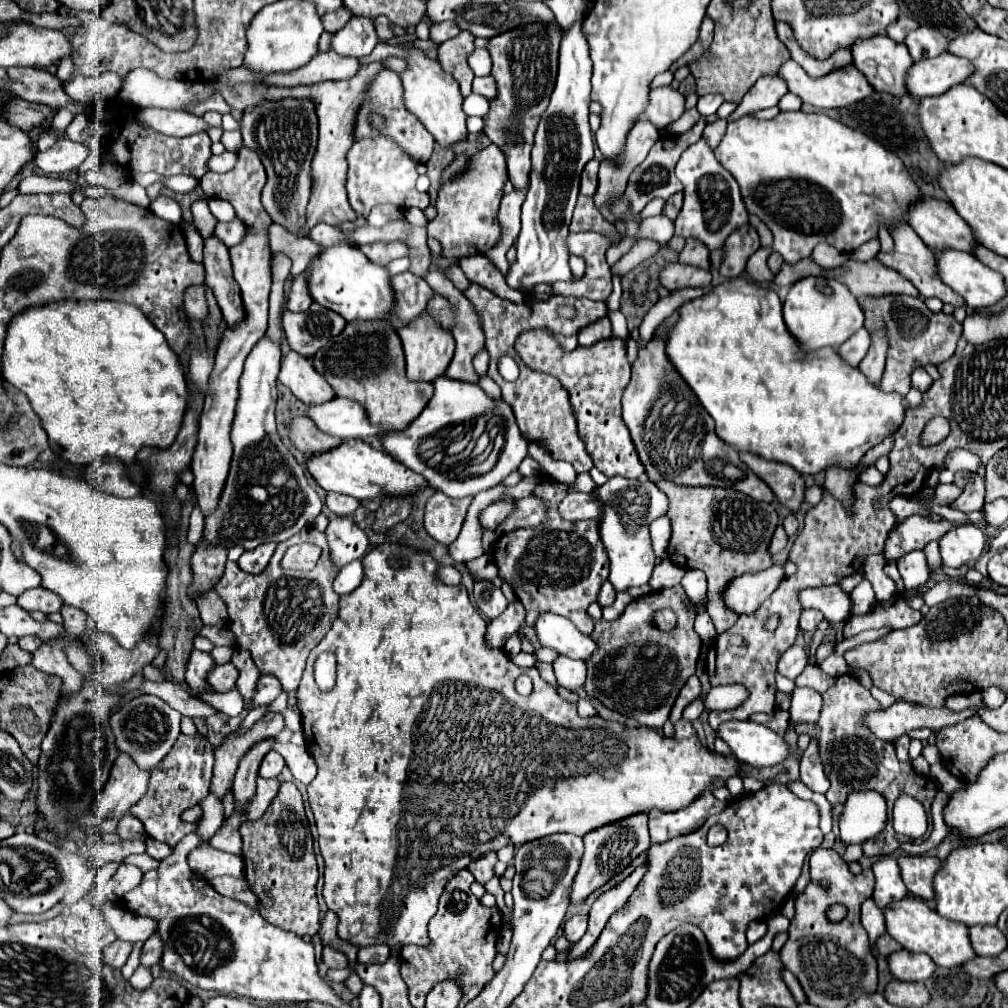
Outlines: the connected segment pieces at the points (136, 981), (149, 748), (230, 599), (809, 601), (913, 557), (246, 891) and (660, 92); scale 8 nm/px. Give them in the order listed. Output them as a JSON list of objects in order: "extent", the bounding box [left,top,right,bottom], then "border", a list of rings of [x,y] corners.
[{"extent":[128,966,152,990],"border":[[[138,966],[138,970],[134,972],[134,976],[132,976],[128,982],[130,982],[130,986],[134,986],[134,990],[146,990],[146,986],[150,986],[150,984],[152,984],[150,968]]]},{"extent":[110,696,180,768],"border":[[[138,696],[120,706],[110,718],[112,732],[116,736],[116,746],[120,752],[126,752],[142,768],[156,768],[158,762],[170,752],[178,734],[180,734],[180,714],[162,698],[156,696]]]},{"extent":[214,526,338,692],"border":[[[306,526],[304,530],[306,542],[322,546],[322,556],[314,570],[306,574],[282,570],[278,564],[282,558],[282,544],[278,544],[262,574],[246,574],[236,562],[228,560],[218,586],[214,586],[228,608],[226,628],[234,632],[236,648],[248,650],[260,672],[274,672],[286,692],[298,688],[308,652],[324,638],[338,612],[338,594],[332,588],[336,568],[328,556],[326,536],[314,526]]]},{"extent":[800,584,852,622],"border":[[[838,584],[806,588],[800,592],[800,602],[804,608],[820,610],[828,622],[846,622],[852,614],[852,596]]]},{"extent":[896,550,930,590],"border":[[[914,550],[910,554],[904,554],[902,558],[898,558],[896,566],[898,566],[908,590],[918,590],[918,588],[922,588],[926,584],[930,570],[928,570],[924,552]]]},{"extent":[210,876,258,906],"border":[[[220,876],[220,878],[212,878],[210,880],[212,888],[224,896],[242,900],[250,906],[258,906],[258,898],[252,894],[252,890],[248,888],[244,878],[234,878],[234,876]]]},{"extent":[638,86,684,130],"border":[[[666,86],[666,88],[650,90],[648,106],[644,114],[638,116],[638,120],[648,120],[660,130],[670,122],[678,120],[682,112],[684,112],[684,96],[678,90],[672,90],[670,86]]]}]

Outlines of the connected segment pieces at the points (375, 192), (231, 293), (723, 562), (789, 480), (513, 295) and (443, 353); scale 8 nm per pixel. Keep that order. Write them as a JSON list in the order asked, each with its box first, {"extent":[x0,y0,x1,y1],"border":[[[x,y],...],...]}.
[{"extent":[346,136,430,216],"border":[[[378,136],[354,142],[346,158],[348,158],[348,180],[346,180],[348,202],[352,210],[358,212],[360,216],[366,216],[366,212],[370,212],[370,208],[380,202],[392,202],[400,208],[416,206],[420,210],[426,210],[426,206],[430,204],[428,194],[420,194],[414,188],[418,178],[416,164],[392,140]]]},{"extent":[204,236,242,326],"border":[[[210,236],[204,242],[204,270],[206,270],[206,280],[204,284],[212,288],[216,302],[224,314],[224,320],[228,326],[236,324],[242,316],[242,298],[238,284],[232,278],[232,264],[228,256],[228,248],[216,238]]]},{"extent":[656,480,778,634],"border":[[[666,480],[656,482],[656,486],[670,500],[670,508],[666,514],[672,522],[668,558],[684,570],[700,568],[706,574],[712,602],[708,614],[716,626],[716,632],[722,634],[732,624],[736,624],[738,616],[724,608],[724,604],[718,600],[718,592],[734,576],[740,576],[744,572],[754,574],[772,566],[768,544],[778,524],[778,514],[772,504],[756,504],[750,496],[730,488],[674,486],[674,482]]]},{"extent":[740,452,804,512],"border":[[[740,452],[740,458],[754,474],[758,474],[758,478],[762,478],[774,490],[776,498],[784,506],[788,506],[792,512],[800,508],[804,498],[804,480],[792,466],[770,462],[750,452]]]},{"extent":[460,256,526,304],"border":[[[486,256],[464,258],[464,260],[460,260],[460,268],[470,278],[470,282],[488,288],[490,292],[494,292],[496,296],[500,296],[504,300],[510,300],[514,304],[524,304],[526,296],[522,292],[508,288],[506,282],[502,280],[500,270],[496,268],[496,264],[492,260],[488,260]]]},{"extent":[398,310,454,382],"border":[[[424,310],[418,318],[414,318],[412,322],[408,322],[406,326],[402,326],[402,330],[398,330],[402,344],[404,344],[404,354],[406,354],[406,374],[410,380],[426,380],[432,382],[434,378],[442,376],[452,360],[454,354],[454,338],[448,330],[444,330],[432,316],[428,310]]]}]

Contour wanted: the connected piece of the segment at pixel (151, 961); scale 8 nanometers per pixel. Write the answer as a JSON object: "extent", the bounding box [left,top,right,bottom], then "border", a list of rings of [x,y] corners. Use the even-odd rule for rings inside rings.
{"extent":[140,934,162,966],"border":[[[152,934],[152,936],[146,940],[146,944],[142,946],[140,962],[142,962],[144,966],[154,966],[154,964],[160,962],[160,956],[162,956],[162,940],[160,940],[156,934]]]}

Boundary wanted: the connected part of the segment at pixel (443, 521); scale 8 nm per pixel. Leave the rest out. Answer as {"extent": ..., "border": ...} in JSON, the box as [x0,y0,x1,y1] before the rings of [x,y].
{"extent":[424,492,470,544],"border":[[[434,492],[434,496],[426,504],[424,516],[428,534],[440,544],[454,542],[454,538],[458,538],[462,530],[462,522],[466,518],[470,502],[470,498],[450,498],[442,492]]]}

